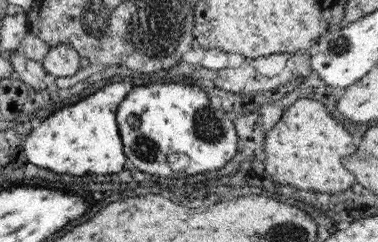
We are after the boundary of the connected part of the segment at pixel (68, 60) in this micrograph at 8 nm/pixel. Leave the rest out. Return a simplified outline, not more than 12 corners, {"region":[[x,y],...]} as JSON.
{"region":[[67,44],[51,49],[42,65],[51,80],[75,76],[82,68]]}

